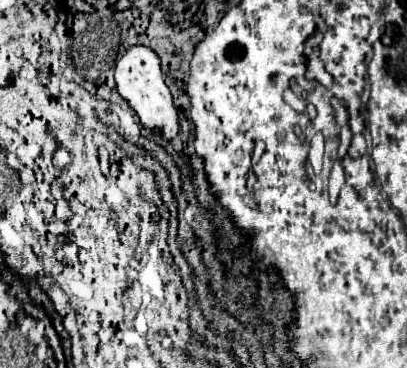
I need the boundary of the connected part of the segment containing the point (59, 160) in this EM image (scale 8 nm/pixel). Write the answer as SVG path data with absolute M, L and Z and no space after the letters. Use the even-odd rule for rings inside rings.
M56 144L56 150L54 150L54 154L52 154L52 164L58 168L58 170L66 170L68 168L68 164L72 162L72 156L70 156L70 152L64 148L64 146L60 146L60 144Z

